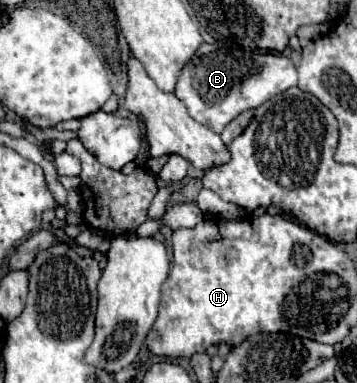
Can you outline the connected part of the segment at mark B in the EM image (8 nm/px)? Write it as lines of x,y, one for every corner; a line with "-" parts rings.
203,43
193,55
193,61
183,67
175,95
197,123
221,133
239,113
257,109
293,85
297,85
297,69
291,57
255,51
255,55
243,55
239,63
229,49

